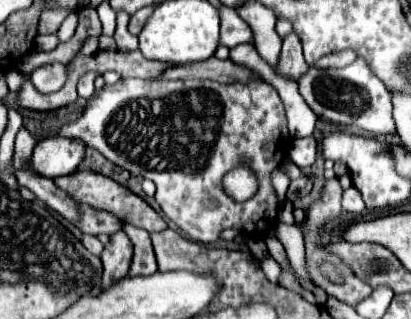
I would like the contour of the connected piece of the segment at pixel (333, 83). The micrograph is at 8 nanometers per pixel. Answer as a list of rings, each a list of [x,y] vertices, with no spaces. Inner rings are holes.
[[[357,58],[353,64],[345,68],[329,68],[317,70],[311,66],[299,78],[299,94],[309,104],[309,108],[321,118],[329,120],[331,124],[351,126],[359,132],[371,132],[373,136],[387,136],[395,134],[395,122],[391,118],[391,96],[385,84],[371,72],[363,58]]]

